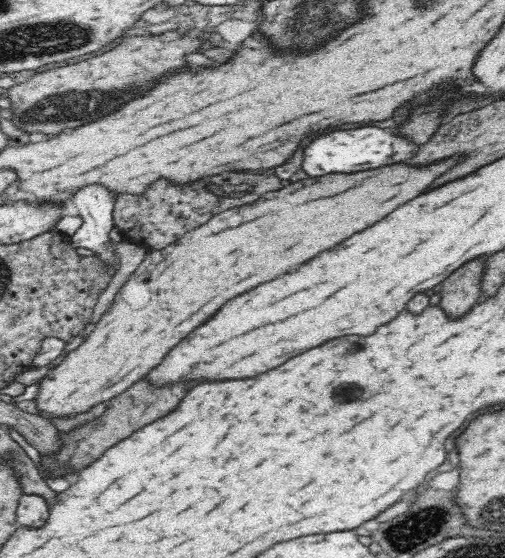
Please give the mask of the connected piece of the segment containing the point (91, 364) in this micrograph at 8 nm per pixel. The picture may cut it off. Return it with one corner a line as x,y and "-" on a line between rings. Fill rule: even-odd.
449,157
445,161
437,161
425,167
397,163
361,173
333,173
327,177
297,181
275,193
267,193
267,197
261,197
251,205
214,215
206,224
185,233
181,239
166,248
147,251
144,260
120,287
113,303
101,315
95,329
42,378
34,398
38,411
36,414
49,421
56,421
57,417
85,413
97,403
106,403
117,397
141,377
145,377
155,365
159,365
159,361
163,361
171,347
175,347
193,329
213,317
219,307
225,305
229,299
287,273
289,267
301,265
319,255
321,251
339,245
353,233
371,227
373,223
387,217
391,211
395,211
399,205
421,195
437,177
455,167
459,161
459,157
-
349,179
367,179
367,183
353,183

